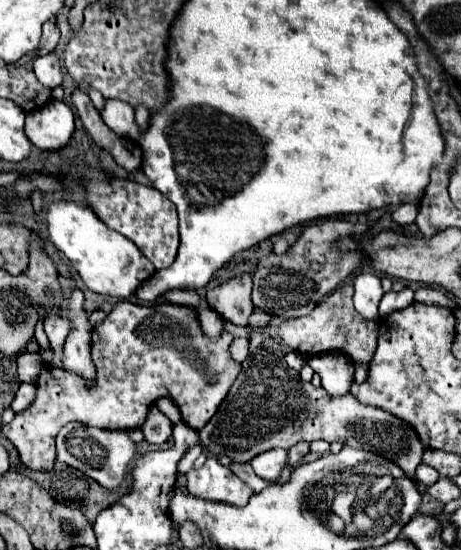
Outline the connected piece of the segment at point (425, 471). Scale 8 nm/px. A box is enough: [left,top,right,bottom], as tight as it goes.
[417,463,439,485]

